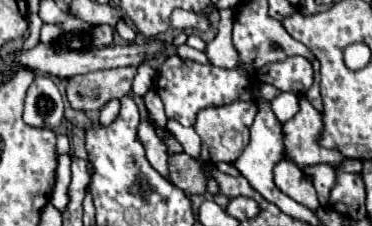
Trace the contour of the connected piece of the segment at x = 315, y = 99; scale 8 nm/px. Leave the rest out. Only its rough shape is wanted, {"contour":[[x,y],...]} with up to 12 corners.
{"contour":[[312,62],[313,86],[305,94],[307,100],[321,112],[323,102],[320,94],[320,63]]}

